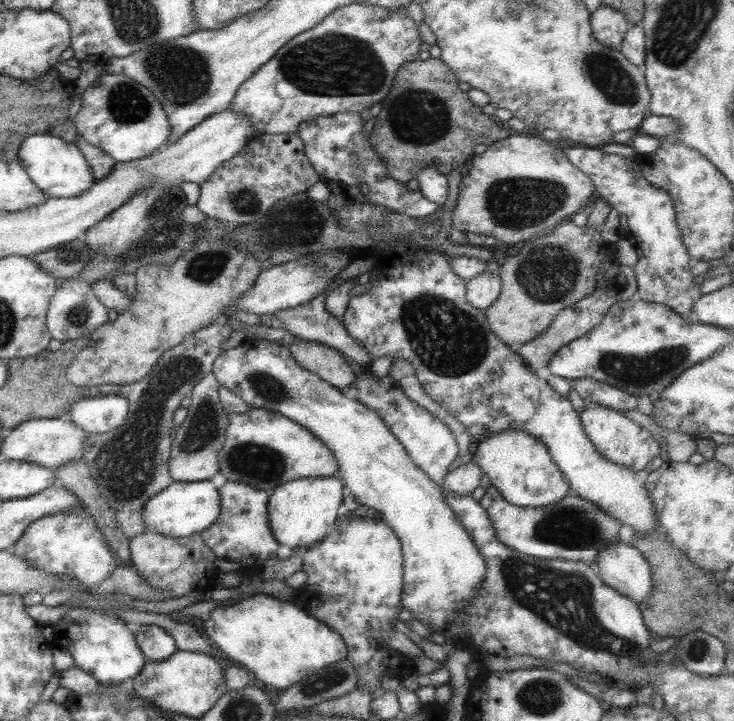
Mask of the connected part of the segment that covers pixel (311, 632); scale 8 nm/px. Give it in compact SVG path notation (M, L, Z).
M256 594L237 604L219 606L199 625L203 636L224 656L255 679L281 691L310 674L347 658L343 638L326 623L281 600Z

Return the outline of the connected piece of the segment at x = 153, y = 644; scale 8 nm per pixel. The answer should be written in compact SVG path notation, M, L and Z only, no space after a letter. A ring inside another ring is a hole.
M157 625L134 627L135 639L147 660L160 661L177 652L174 638Z

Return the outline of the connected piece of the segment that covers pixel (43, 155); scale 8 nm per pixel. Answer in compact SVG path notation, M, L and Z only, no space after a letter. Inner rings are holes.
M42 135L28 136L19 150L18 162L26 169L28 176L32 179L32 183L44 194L50 198L72 198L81 196L87 192L96 182L92 174L88 161L84 158L84 154L75 143L68 143L64 139L57 136Z

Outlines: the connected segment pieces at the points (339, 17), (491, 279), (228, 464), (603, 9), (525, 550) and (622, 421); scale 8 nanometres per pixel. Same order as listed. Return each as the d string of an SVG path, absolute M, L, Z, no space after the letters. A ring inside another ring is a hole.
M350 3L328 13L320 24L290 39L267 64L246 80L238 88L228 110L243 115L258 133L298 134L297 129L302 122L340 112L360 114L364 108L371 108L382 102L390 93L400 68L407 63L418 61L421 52L420 44L423 41L420 39L418 24L408 15L405 8L400 8L400 11L386 11L376 5ZM277 82L292 84L296 88L296 94L291 98L281 98L276 90Z
M484 270L466 281L466 300L472 307L486 310L498 298L500 290L499 273Z
M251 408L246 414L230 414L230 422L226 427L224 444L218 456L220 474L226 480L240 481L244 484L266 491L269 495L280 484L304 478L336 476L338 463L332 451L307 428L290 420L286 416L262 408Z
M602 4L591 14L590 20L592 34L596 40L604 47L619 50L630 25L626 15L615 8Z
M566 494L556 504L548 504L540 508L522 508L514 506L500 496L486 508L488 518L492 522L497 540L521 555L529 555L540 559L560 559L572 562L584 562L595 568L598 554L609 544L620 542L618 532L624 525L614 520L608 513L602 512L596 504Z
M589 402L585 405L584 411L580 413L580 418L588 439L594 443L594 447L600 451L600 454L612 463L624 465L635 473L644 469L648 462L659 456L661 452L656 436L634 423L624 415L623 411Z

